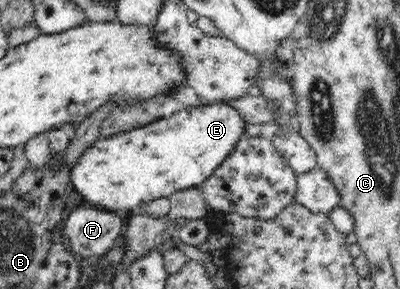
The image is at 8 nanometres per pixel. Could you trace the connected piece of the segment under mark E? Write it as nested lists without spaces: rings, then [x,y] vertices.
[[[230,101],[187,105],[170,117],[161,116],[147,125],[117,132],[108,138],[99,138],[69,171],[70,181],[83,195],[84,201],[107,209],[132,213],[143,201],[147,203],[159,197],[167,197],[181,189],[199,188],[236,151],[240,141],[247,137],[248,125],[246,117]]]

